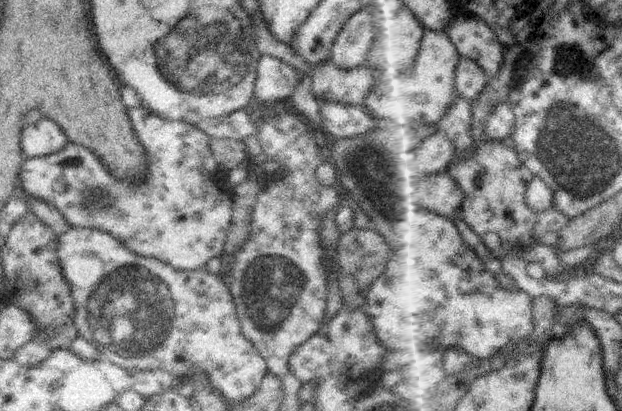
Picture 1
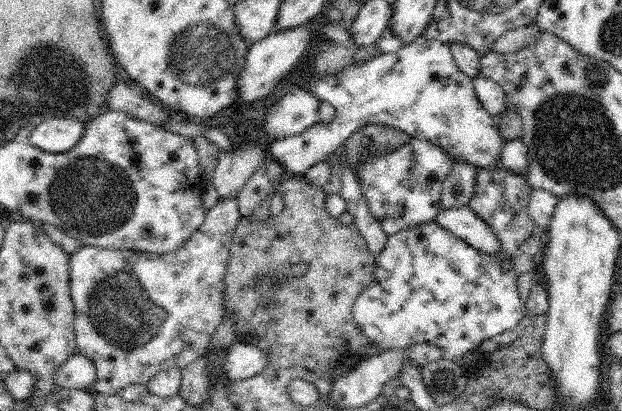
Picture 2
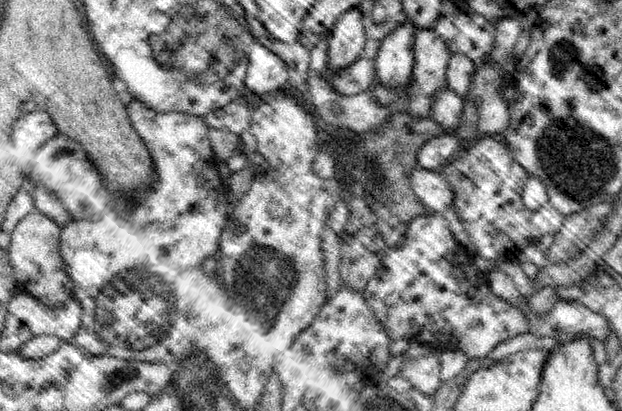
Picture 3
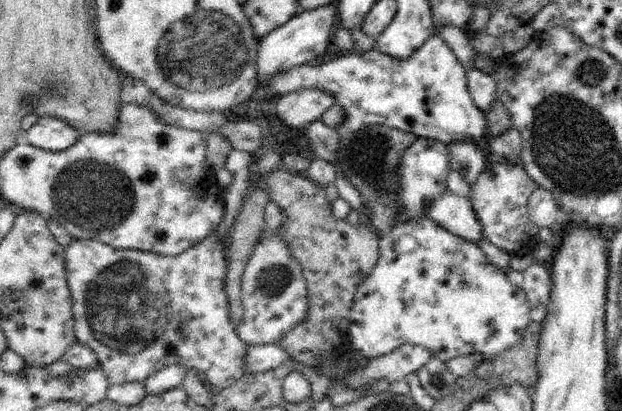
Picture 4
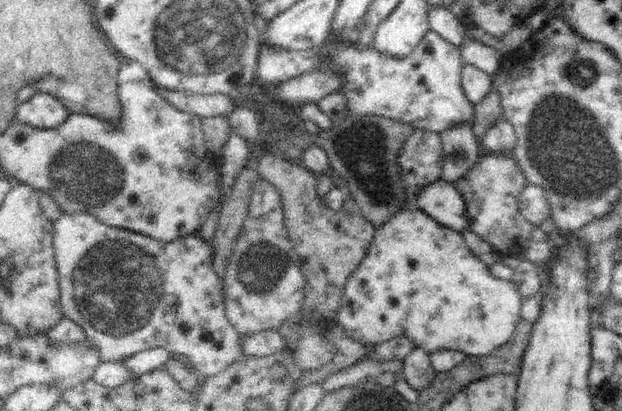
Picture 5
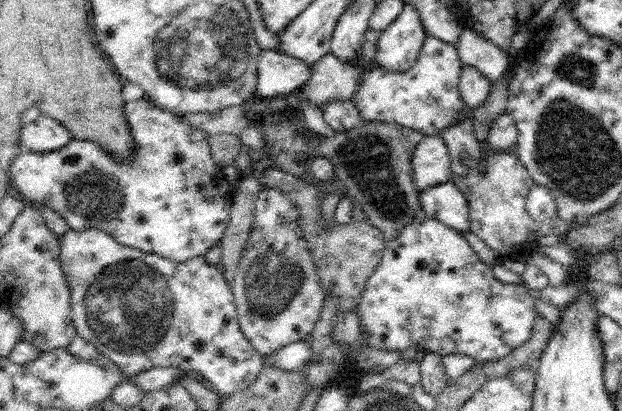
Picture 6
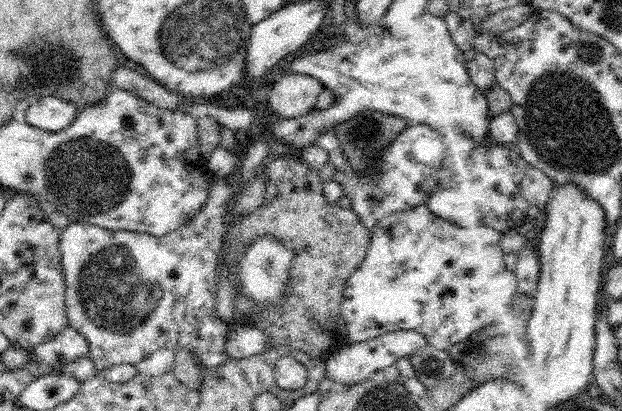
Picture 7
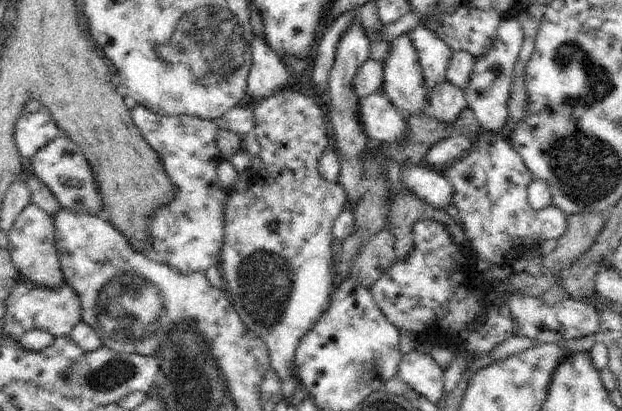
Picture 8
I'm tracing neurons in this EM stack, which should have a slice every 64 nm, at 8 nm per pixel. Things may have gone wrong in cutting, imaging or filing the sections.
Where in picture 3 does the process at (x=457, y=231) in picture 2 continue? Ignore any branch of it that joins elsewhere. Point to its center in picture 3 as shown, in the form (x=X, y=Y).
(x=432, y=188)

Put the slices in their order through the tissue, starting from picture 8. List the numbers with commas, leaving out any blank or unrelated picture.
8, 3, 1, 6, 5, 4, 7, 2

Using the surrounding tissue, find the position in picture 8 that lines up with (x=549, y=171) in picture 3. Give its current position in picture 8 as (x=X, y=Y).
(x=554, y=174)

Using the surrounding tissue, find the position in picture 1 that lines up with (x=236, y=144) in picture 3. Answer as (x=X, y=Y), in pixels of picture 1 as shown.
(x=242, y=152)

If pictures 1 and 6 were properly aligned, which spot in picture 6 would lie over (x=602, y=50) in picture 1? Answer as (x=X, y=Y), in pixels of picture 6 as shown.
(x=603, y=55)

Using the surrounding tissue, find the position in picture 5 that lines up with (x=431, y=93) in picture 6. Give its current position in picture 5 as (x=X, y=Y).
(x=428, y=87)

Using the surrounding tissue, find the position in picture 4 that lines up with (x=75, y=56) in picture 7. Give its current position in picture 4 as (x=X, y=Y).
(x=78, y=76)

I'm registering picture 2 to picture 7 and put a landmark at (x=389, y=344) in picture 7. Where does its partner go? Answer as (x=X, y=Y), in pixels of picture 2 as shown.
(x=397, y=359)

